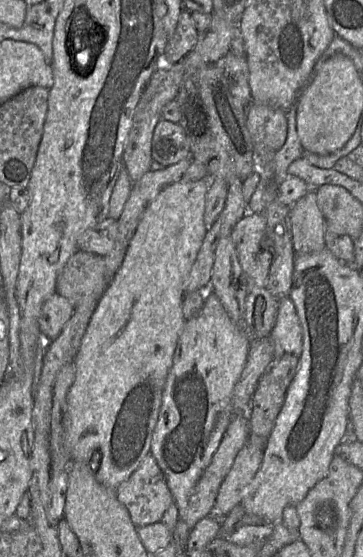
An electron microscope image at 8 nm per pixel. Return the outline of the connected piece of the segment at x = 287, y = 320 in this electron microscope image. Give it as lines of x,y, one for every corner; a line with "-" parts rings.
289,296
278,301
276,323
269,337
274,345
273,362
285,354
300,356
302,351
302,328
295,306

